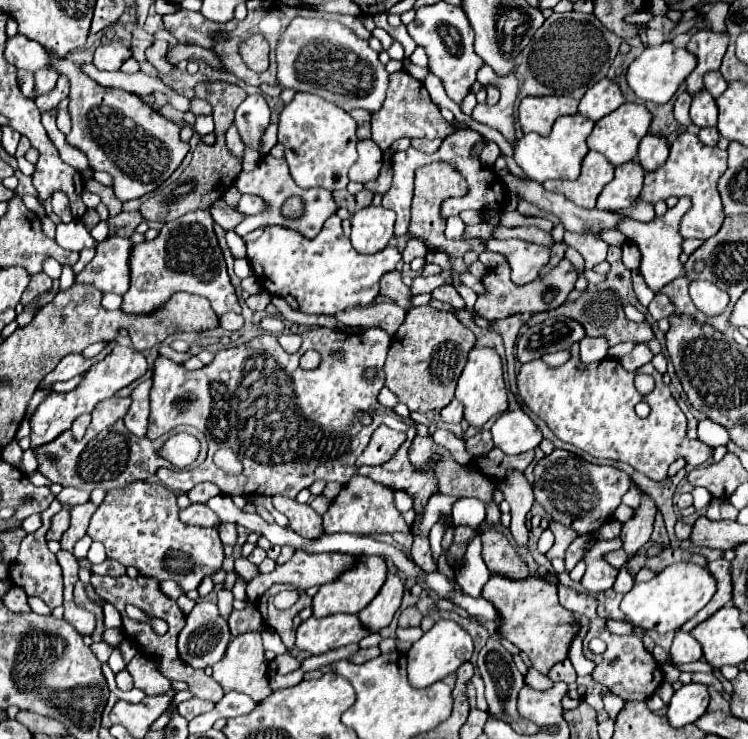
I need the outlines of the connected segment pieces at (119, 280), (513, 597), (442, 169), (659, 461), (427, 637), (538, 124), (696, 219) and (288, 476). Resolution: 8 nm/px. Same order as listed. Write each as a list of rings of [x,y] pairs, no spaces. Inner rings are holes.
[[[107,237],[97,245],[91,263],[75,275],[75,281],[93,285],[101,293],[125,295],[129,289],[127,255],[131,245],[127,237]]]
[[[489,577],[483,587],[483,597],[491,601],[501,615],[499,633],[527,653],[533,669],[545,675],[555,663],[567,657],[569,643],[579,631],[579,621],[571,615],[571,611],[561,607],[555,583],[549,583],[541,577],[527,577],[519,581],[505,577]]]
[[[431,163],[425,165],[417,171],[417,183],[415,183],[415,195],[413,195],[413,205],[411,205],[411,235],[423,239],[429,243],[435,251],[463,257],[467,251],[475,251],[480,254],[485,251],[484,243],[477,238],[459,241],[447,241],[443,235],[445,229],[445,219],[439,213],[439,205],[443,199],[450,197],[465,196],[468,192],[468,185],[456,168],[450,163]]]
[[[573,343],[569,353],[571,359],[557,369],[549,369],[543,361],[529,361],[517,375],[523,403],[539,415],[561,441],[573,443],[593,457],[629,463],[653,481],[667,479],[669,465],[679,457],[685,457],[691,467],[699,467],[713,457],[713,447],[687,437],[687,419],[653,363],[647,363],[637,371],[627,371],[621,361],[611,357],[587,365],[579,359],[579,343]],[[637,373],[655,377],[657,385],[653,393],[637,393],[633,385]],[[639,401],[645,401],[651,407],[651,413],[645,419],[635,413]]]
[[[437,621],[413,647],[407,651],[407,679],[415,689],[425,689],[435,681],[445,679],[455,673],[465,661],[471,659],[473,641],[465,629],[461,629],[455,621]]]
[[[525,97],[519,105],[519,125],[523,133],[535,131],[541,137],[551,133],[551,125],[561,115],[575,115],[579,101],[573,97]]]
[[[687,131],[687,133],[681,133],[671,145],[669,159],[665,161],[665,165],[645,175],[645,185],[639,199],[655,205],[657,201],[665,201],[671,195],[691,197],[693,209],[686,213],[681,221],[681,236],[683,239],[709,239],[721,229],[721,223],[725,219],[721,197],[717,191],[717,181],[721,179],[725,171],[727,171],[727,151],[721,151],[717,147],[707,147],[697,139],[697,135]]]
[[[319,327],[315,331],[303,333],[303,345],[297,353],[283,351],[283,347],[279,345],[279,341],[273,333],[263,333],[245,345],[215,351],[213,361],[209,365],[205,365],[203,369],[197,369],[197,371],[187,371],[179,363],[173,363],[165,357],[159,357],[155,361],[153,387],[149,393],[151,415],[149,415],[147,437],[155,441],[157,437],[169,433],[173,427],[189,423],[189,425],[197,427],[199,431],[203,431],[207,441],[209,441],[209,455],[201,463],[201,467],[191,469],[189,473],[173,473],[169,469],[159,469],[157,471],[159,481],[175,493],[187,493],[193,485],[197,485],[201,481],[211,481],[221,489],[223,495],[231,495],[231,497],[233,495],[267,495],[267,497],[283,495],[283,497],[295,499],[301,489],[313,485],[313,481],[317,479],[315,473],[323,465],[325,467],[325,481],[337,481],[337,483],[345,485],[351,481],[353,475],[365,475],[365,477],[369,477],[369,479],[373,479],[373,481],[377,481],[389,489],[403,489],[413,497],[413,501],[415,501],[413,509],[415,509],[415,513],[419,513],[421,507],[427,503],[427,499],[433,493],[437,493],[437,489],[435,489],[433,475],[429,471],[423,473],[423,471],[413,469],[409,459],[407,459],[407,449],[409,449],[413,437],[417,435],[415,427],[407,427],[405,443],[387,463],[383,463],[379,467],[365,467],[365,465],[357,467],[355,465],[357,455],[363,453],[363,449],[367,447],[367,443],[371,439],[371,433],[381,423],[395,421],[395,423],[399,423],[399,431],[401,431],[401,417],[393,409],[387,409],[387,407],[383,409],[383,405],[377,401],[377,395],[379,395],[381,387],[385,385],[383,363],[385,363],[385,351],[389,351],[389,345],[391,345],[391,335],[385,333],[381,327],[365,329],[363,337],[357,333],[351,333],[351,337],[349,337],[347,333],[333,331],[327,327]],[[307,349],[315,349],[321,355],[321,365],[311,369],[311,371],[305,371],[299,367],[299,357]],[[335,349],[343,351],[345,357],[333,359],[331,351],[335,351]],[[367,367],[375,367],[379,371],[375,383],[365,383],[363,371]],[[355,411],[367,411],[373,417],[373,425],[363,427],[355,419]],[[221,447],[229,447],[237,453],[237,457],[243,463],[241,475],[233,477],[233,475],[227,475],[227,473],[217,469],[217,465],[213,463],[213,453]]]

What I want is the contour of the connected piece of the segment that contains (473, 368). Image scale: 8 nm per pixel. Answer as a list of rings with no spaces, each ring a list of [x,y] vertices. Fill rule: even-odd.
[[[473,349],[469,353],[469,361],[457,381],[455,399],[463,403],[463,419],[471,427],[483,427],[491,417],[497,417],[507,411],[507,393],[503,383],[503,371],[501,371],[501,359],[493,349]]]

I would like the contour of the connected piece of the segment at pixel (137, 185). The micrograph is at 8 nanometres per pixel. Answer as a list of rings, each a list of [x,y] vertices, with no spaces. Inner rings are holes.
[[[23,35],[7,39],[5,59],[17,69],[37,73],[39,69],[49,67],[69,79],[71,93],[67,109],[73,121],[73,129],[67,135],[67,141],[87,155],[93,171],[105,171],[113,177],[113,191],[119,201],[139,199],[155,191],[185,159],[189,143],[181,141],[181,127],[149,107],[135,93],[95,83],[73,61],[55,55],[41,43],[31,41]]]

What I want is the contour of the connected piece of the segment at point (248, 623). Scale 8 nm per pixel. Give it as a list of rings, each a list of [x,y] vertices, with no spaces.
[[[253,607],[253,609],[243,609],[243,611],[233,611],[231,617],[229,617],[229,629],[231,635],[239,635],[239,633],[245,633],[245,631],[261,631],[265,625],[263,625],[263,619],[261,619],[261,613]]]

